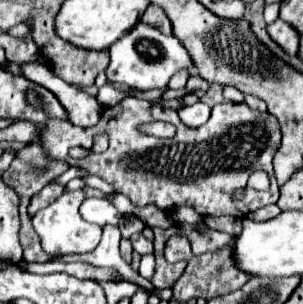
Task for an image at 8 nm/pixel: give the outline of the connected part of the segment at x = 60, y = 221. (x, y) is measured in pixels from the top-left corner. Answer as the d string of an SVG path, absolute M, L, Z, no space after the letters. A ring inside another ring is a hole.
M81 189L71 191L71 193L63 193L53 205L45 207L43 211L39 211L35 215L35 219L37 219L36 233L40 237L42 248L46 253L53 255L88 253L99 245L103 227L89 223L81 217L79 205L83 203L83 199L85 199L85 195Z

